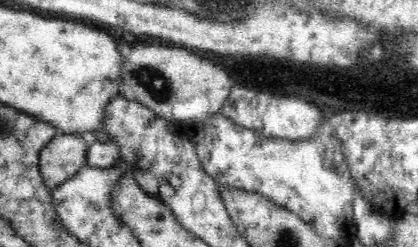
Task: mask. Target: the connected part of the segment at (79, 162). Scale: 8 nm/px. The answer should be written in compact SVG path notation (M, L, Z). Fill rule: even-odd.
M60 133L40 151L39 168L50 189L86 167L87 145L81 135Z

